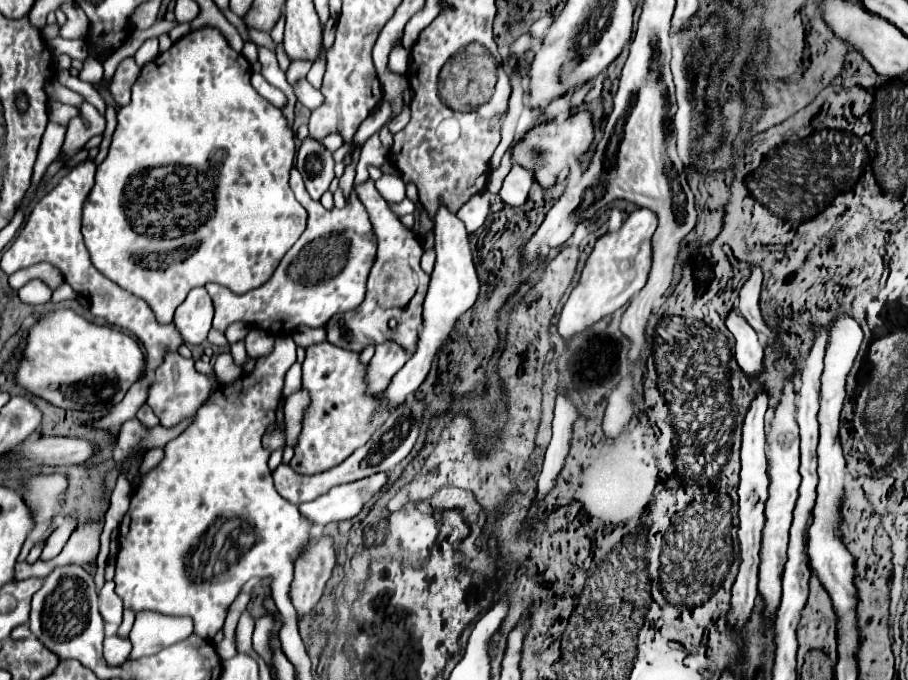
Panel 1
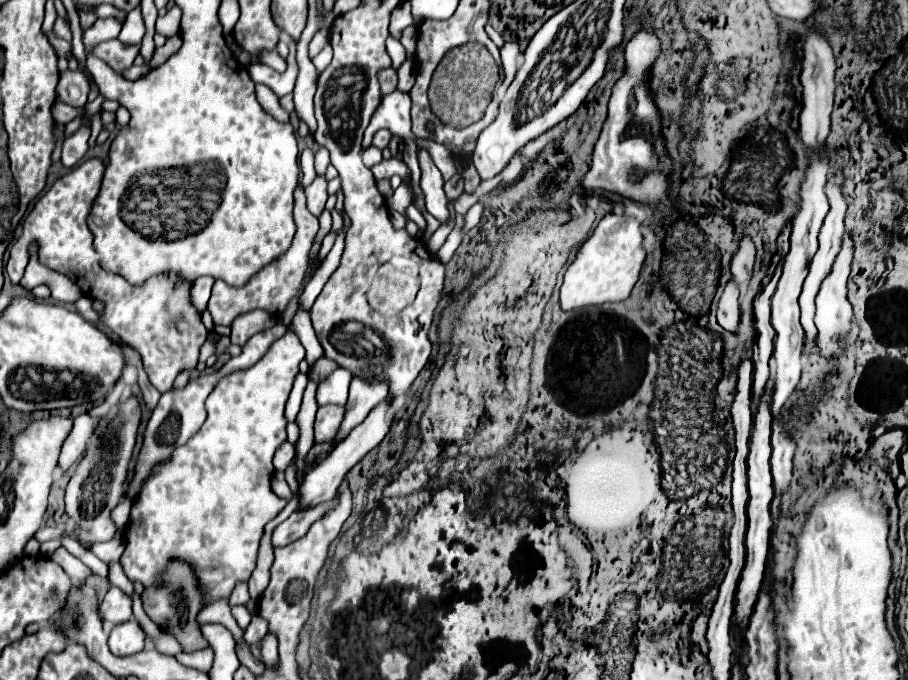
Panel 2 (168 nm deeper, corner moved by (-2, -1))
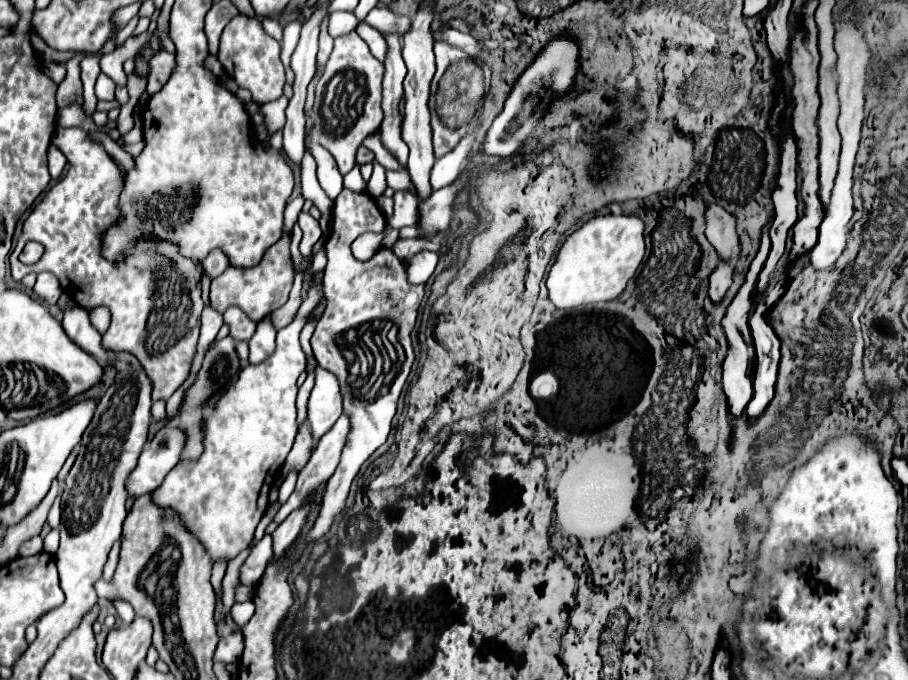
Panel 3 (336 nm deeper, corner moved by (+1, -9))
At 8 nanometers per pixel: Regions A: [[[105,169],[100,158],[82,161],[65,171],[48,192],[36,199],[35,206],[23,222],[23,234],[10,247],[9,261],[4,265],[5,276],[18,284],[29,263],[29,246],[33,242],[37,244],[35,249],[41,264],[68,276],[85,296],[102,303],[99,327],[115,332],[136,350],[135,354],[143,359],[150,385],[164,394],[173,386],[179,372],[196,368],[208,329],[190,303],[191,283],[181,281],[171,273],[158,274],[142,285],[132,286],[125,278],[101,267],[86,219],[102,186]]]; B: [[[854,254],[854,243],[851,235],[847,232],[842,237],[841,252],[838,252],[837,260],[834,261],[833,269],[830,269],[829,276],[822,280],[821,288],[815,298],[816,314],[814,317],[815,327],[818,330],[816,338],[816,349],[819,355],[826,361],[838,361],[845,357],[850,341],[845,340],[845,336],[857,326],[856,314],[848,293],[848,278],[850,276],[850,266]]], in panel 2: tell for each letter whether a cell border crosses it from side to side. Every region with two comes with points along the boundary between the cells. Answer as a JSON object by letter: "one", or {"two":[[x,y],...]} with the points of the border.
{"A":"one","B":"one"}

